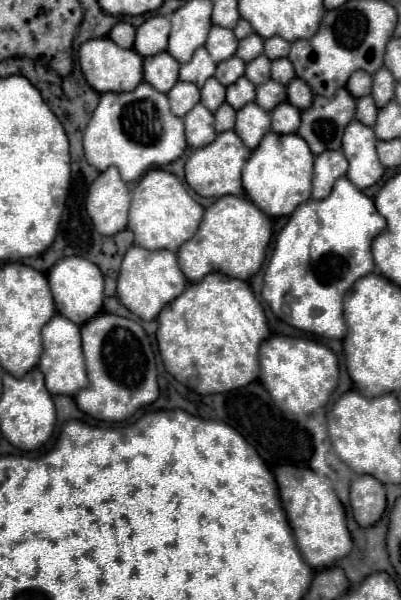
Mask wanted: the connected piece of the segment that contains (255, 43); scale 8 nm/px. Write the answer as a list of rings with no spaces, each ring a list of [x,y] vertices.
[[[249,34],[247,38],[239,40],[239,48],[237,48],[237,56],[245,62],[257,58],[263,52],[263,38],[257,34]]]

